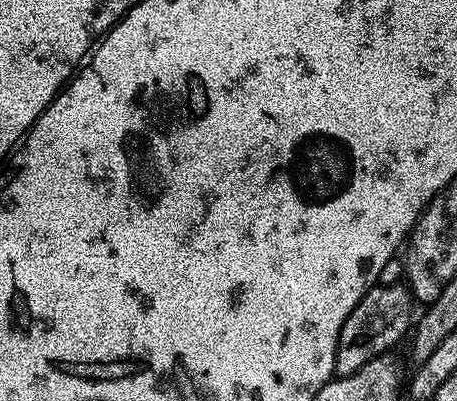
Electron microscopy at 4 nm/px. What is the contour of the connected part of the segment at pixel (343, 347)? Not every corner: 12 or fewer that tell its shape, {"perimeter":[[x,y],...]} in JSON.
{"perimeter":[[381,284],[351,310],[334,373],[355,374],[410,331],[408,287]]}

